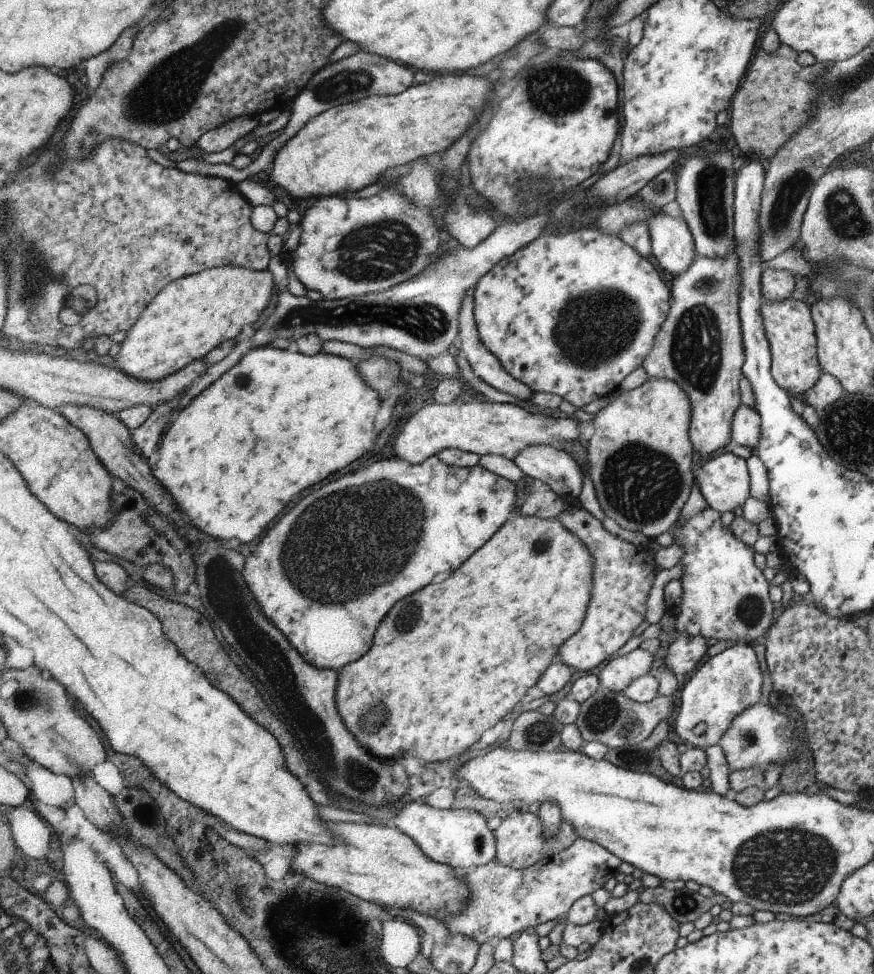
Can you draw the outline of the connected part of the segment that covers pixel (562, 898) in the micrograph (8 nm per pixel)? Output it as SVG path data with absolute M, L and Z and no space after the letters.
M576 839L576 842L572 843L572 846L569 846L566 850L559 852L554 858L549 859L548 862L544 862L542 864L531 866L527 869L516 869L515 867L509 867L508 865L498 863L498 862L489 862L488 864L471 868L470 870L463 870L462 874L460 874L460 878L463 880L465 885L469 886L469 895L470 900L467 904L467 908L464 911L461 911L461 914L457 917L449 917L448 919L440 919L447 924L447 927L454 934L463 934L473 938L477 943L484 944L484 942L488 942L490 945L496 946L498 941L504 940L510 936L514 936L514 933L518 934L518 932L522 932L526 927L536 927L537 925L541 925L542 923L551 923L553 920L558 919L559 917L566 916L567 912L572 908L572 905L583 896L590 895L598 888L604 887L606 881L615 876L618 872L618 868L620 868L620 864L622 864L623 860L618 858L618 855L613 855L610 851L607 851L604 847L601 847L597 842L588 840L588 839Z

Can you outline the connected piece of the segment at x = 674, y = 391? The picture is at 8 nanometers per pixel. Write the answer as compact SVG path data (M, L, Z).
M648 378L642 386L622 391L618 395L616 400L592 416L595 432L588 444L589 477L606 516L624 530L642 532L654 540L663 532L672 530L694 483L693 466L697 454L690 437L691 399L676 381L669 378Z

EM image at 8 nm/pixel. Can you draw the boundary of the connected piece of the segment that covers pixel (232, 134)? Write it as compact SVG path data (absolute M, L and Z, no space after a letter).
M252 116L236 118L236 122L228 121L228 124L210 129L199 138L199 146L202 152L220 152L236 144L240 138L244 138L248 132L258 128L258 120Z

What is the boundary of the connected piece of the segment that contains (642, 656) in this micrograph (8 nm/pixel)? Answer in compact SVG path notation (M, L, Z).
M637 647L625 656L610 659L599 674L602 690L622 693L625 687L641 676L648 675L654 664L654 655Z

